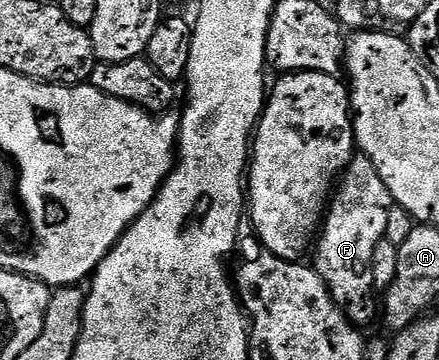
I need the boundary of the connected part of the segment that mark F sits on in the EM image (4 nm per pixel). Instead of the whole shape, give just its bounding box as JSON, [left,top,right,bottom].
[315,154,394,329]

